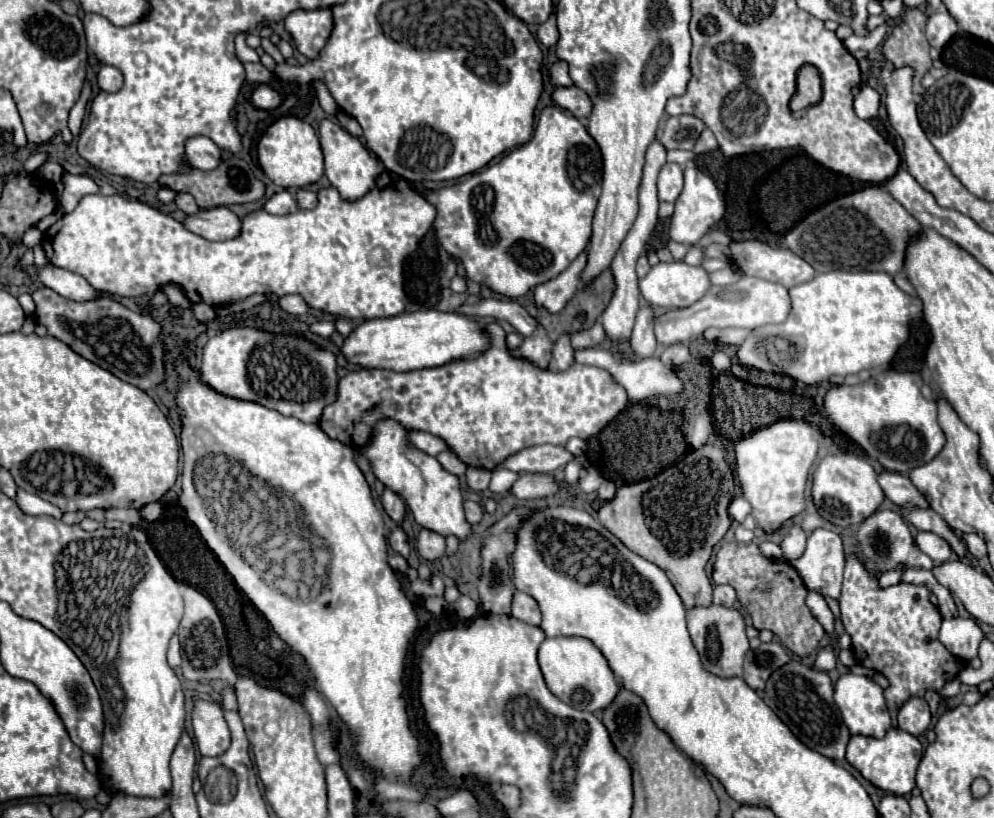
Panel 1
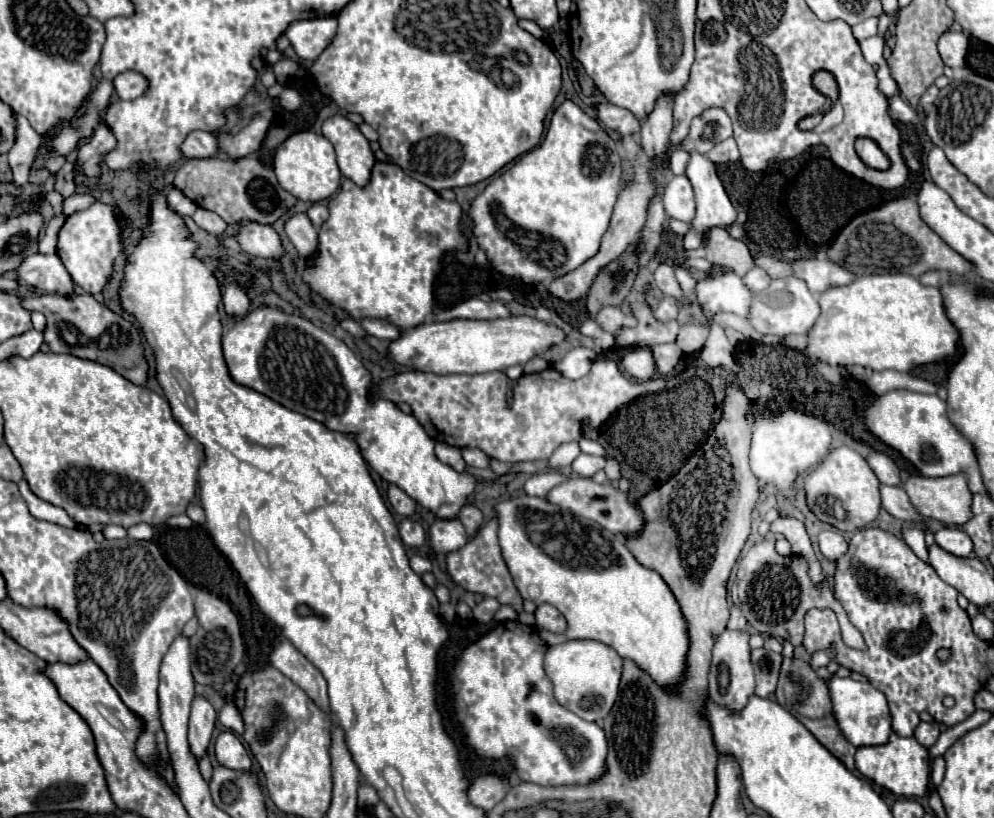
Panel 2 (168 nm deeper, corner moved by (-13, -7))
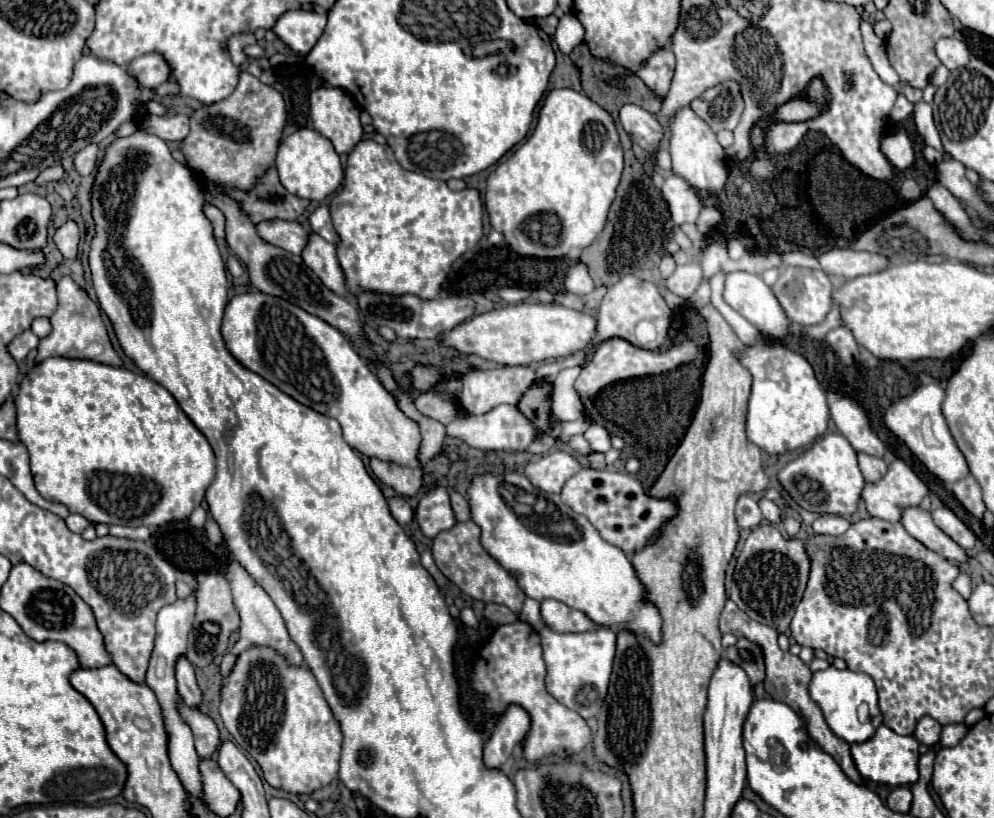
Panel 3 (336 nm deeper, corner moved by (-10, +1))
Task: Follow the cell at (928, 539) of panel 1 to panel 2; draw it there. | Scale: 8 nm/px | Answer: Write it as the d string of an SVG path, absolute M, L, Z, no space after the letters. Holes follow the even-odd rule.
M941 527L935 531L935 543L943 547L945 551L959 555L959 557L969 557L973 553L973 543L971 537L961 529L961 527Z

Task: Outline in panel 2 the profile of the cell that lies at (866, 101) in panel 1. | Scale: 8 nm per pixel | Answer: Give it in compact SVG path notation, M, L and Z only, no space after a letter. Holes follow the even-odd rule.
M893 95L891 97L891 105L889 105L889 113L895 121L901 121L901 123L919 123L921 121L921 113L915 111L907 101L903 101L901 97Z

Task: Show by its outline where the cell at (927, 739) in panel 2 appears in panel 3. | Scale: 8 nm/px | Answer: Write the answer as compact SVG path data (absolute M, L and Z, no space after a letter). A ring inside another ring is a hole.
M922 717L922 719L918 721L918 725L916 725L914 737L916 737L920 743L924 743L924 745L934 747L934 745L938 743L938 739L940 739L940 729L942 729L942 725L936 723L932 717Z

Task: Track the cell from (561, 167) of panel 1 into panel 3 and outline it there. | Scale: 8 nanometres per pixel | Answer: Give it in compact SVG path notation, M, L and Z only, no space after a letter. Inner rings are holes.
M552 89L548 93L548 97L544 99L544 105L540 109L538 125L536 125L534 133L526 139L526 143L522 143L514 151L514 155L510 159L506 159L504 163L500 163L490 173L490 177L486 181L484 205L486 205L488 217L490 217L490 225L492 225L494 231L498 231L498 233L504 235L504 241L510 245L510 249L514 249L518 255L524 255L524 257L546 257L546 259L552 259L552 257L564 257L568 249L584 249L584 247L592 245L598 239L598 235L602 233L602 229L604 229L604 223L606 223L608 211L610 211L612 199L616 195L616 187L618 187L620 177L622 177L622 169L624 169L622 147L620 147L620 139L618 139L616 127L612 123L612 117L602 107L598 107L594 101L590 101L584 93L576 93L572 89Z

